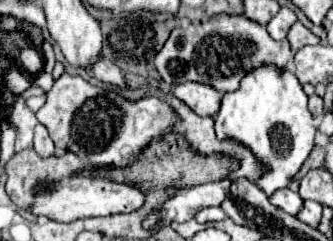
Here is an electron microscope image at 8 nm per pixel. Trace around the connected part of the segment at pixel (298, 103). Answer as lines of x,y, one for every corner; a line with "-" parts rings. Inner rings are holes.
262,64
246,72
240,80
240,88
224,94
214,120
218,138
234,138
242,142
268,166
268,172
258,180
258,186
268,196
288,186
314,148
316,128
308,110
308,96
294,72
280,70
274,64

